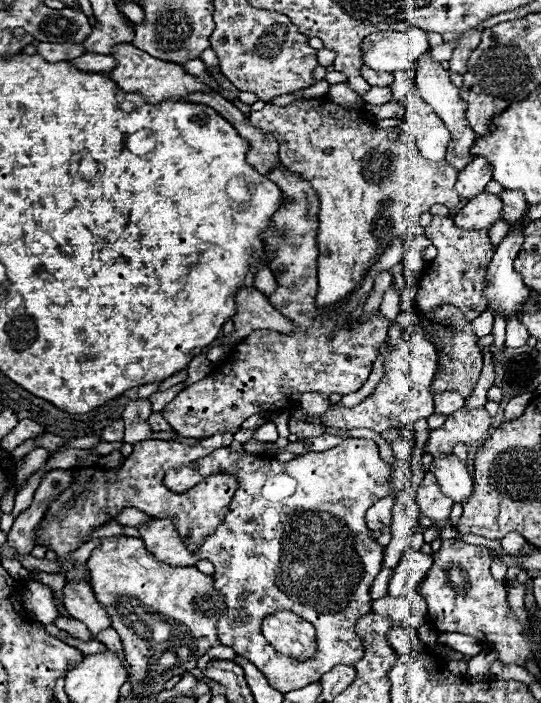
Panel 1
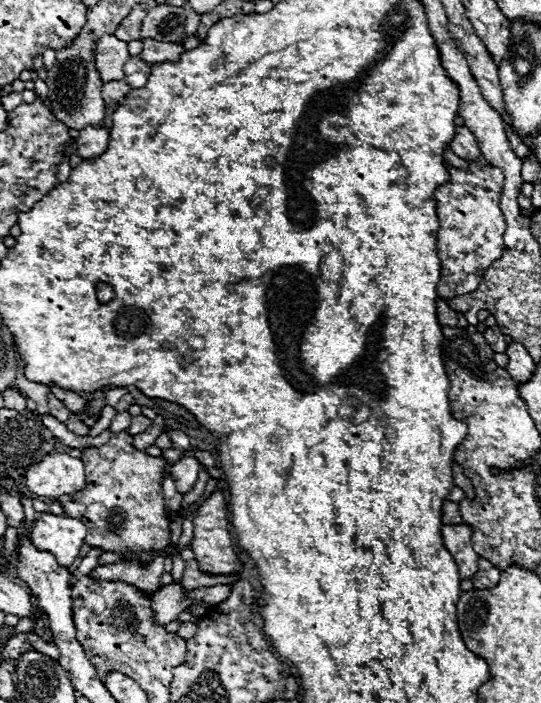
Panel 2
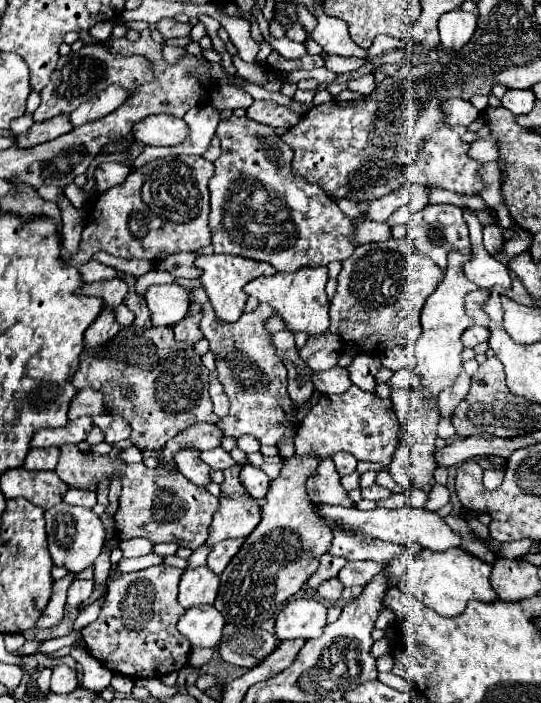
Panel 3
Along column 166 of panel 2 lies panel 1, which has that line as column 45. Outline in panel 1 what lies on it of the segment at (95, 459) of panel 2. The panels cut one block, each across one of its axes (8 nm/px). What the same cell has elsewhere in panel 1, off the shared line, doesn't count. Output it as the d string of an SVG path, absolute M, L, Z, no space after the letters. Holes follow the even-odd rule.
M214 434L206 440L202 440L198 446L186 446L182 442L164 442L164 440L144 440L142 444L134 444L134 452L120 468L102 470L102 468L78 468L74 470L74 484L64 490L58 500L54 500L46 516L42 520L42 546L54 550L58 554L58 560L66 560L70 552L74 552L82 538L88 536L94 528L106 524L108 520L114 520L116 514L128 506L138 506L148 516L154 518L170 518L176 512L176 506L184 506L178 502L178 494L170 492L162 478L164 470L186 466L196 458L208 456L218 448L230 446L232 434Z

